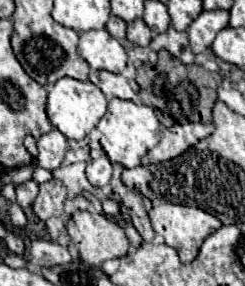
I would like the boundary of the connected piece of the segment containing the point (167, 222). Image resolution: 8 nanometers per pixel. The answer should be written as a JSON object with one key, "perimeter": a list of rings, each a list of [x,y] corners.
{"perimeter":[[[160,203],[158,207],[152,207],[148,215],[154,231],[164,237],[166,245],[178,251],[182,263],[194,261],[202,241],[222,227],[214,215],[198,207],[174,203]]]}

